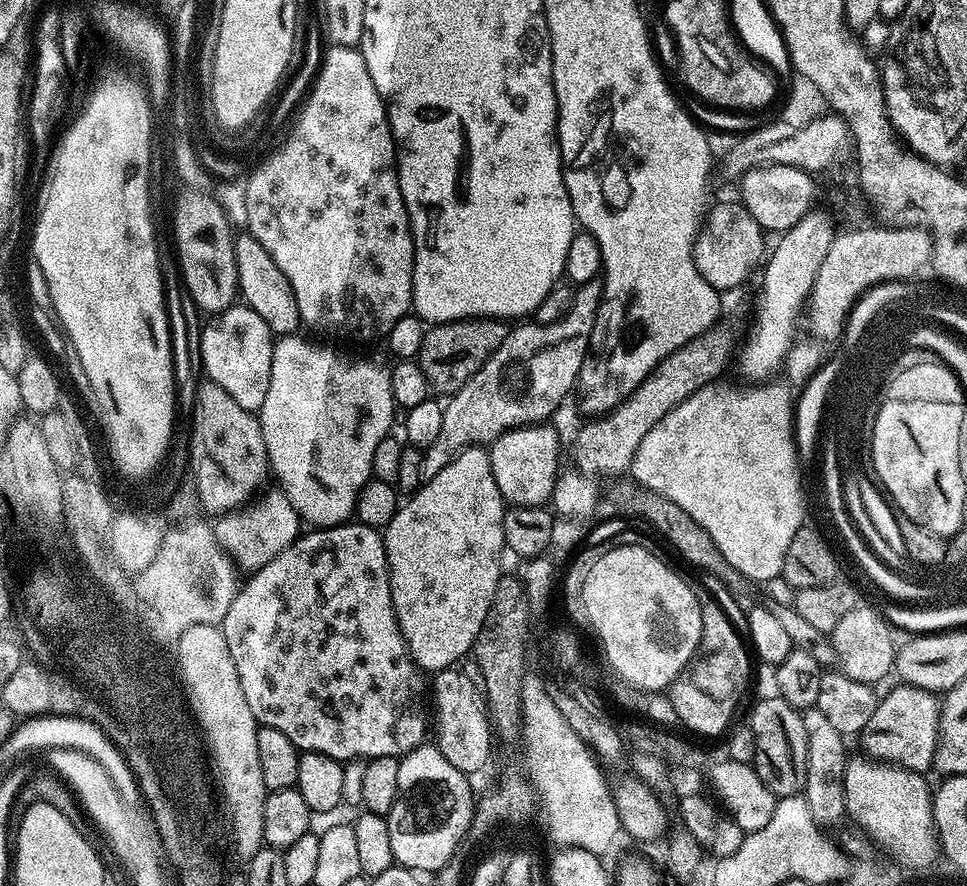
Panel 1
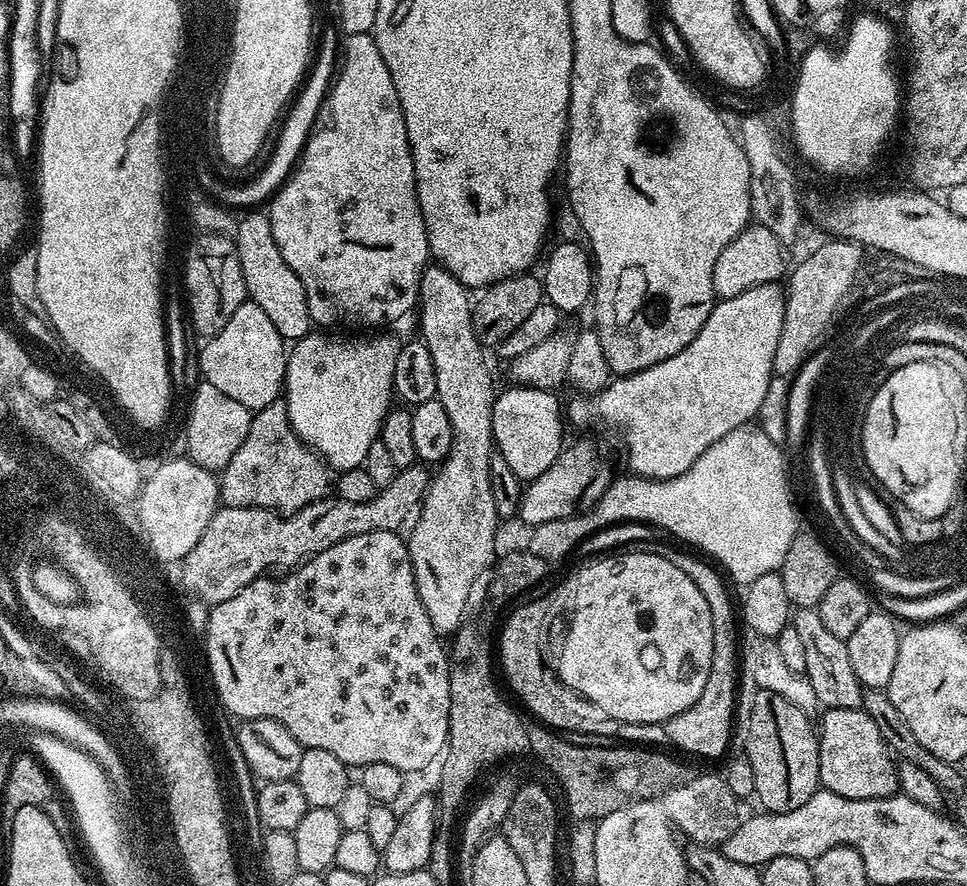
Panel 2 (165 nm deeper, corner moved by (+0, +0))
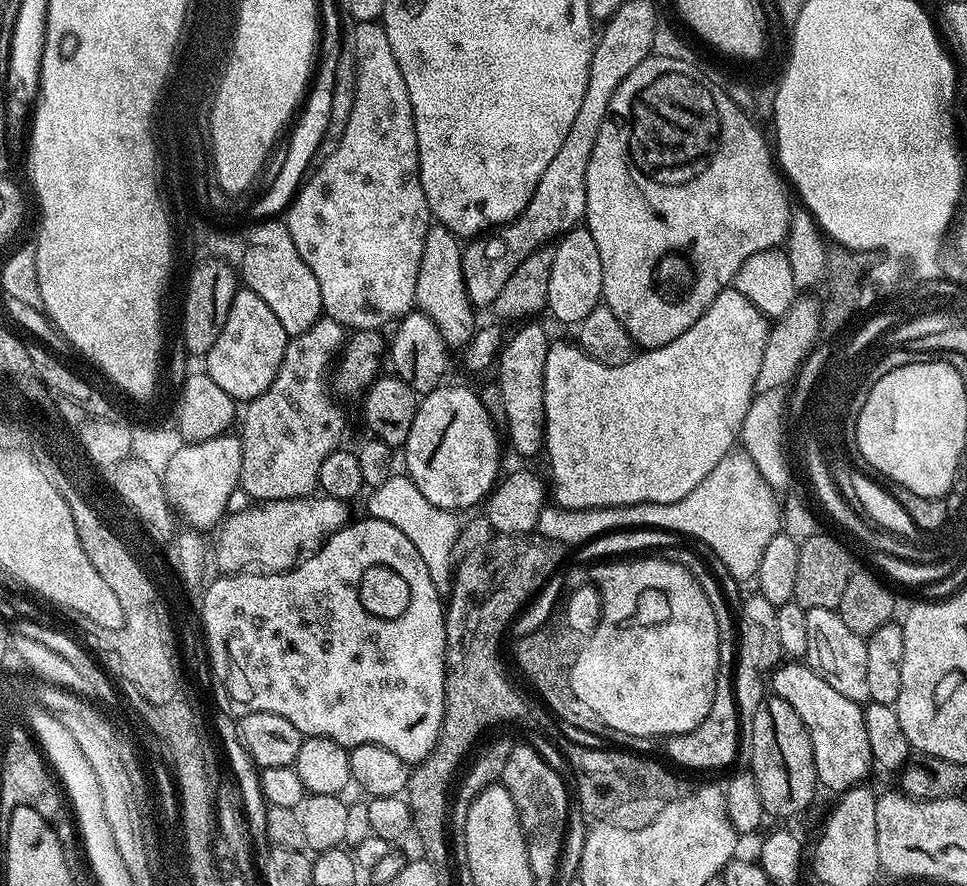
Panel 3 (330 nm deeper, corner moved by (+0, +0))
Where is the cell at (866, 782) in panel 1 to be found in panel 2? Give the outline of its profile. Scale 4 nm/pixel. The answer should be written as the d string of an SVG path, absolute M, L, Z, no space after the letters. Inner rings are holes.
M830 708L819 720L820 782L825 789L850 799L886 799L897 795L898 764L870 714L860 708Z

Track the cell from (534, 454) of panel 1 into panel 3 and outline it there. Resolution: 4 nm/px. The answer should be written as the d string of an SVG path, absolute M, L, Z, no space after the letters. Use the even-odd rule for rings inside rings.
M528 322L525 328L511 333L510 339L498 353L498 383L505 406L503 423L508 426L506 440L520 456L541 455L544 447L544 367L550 337L538 325Z

